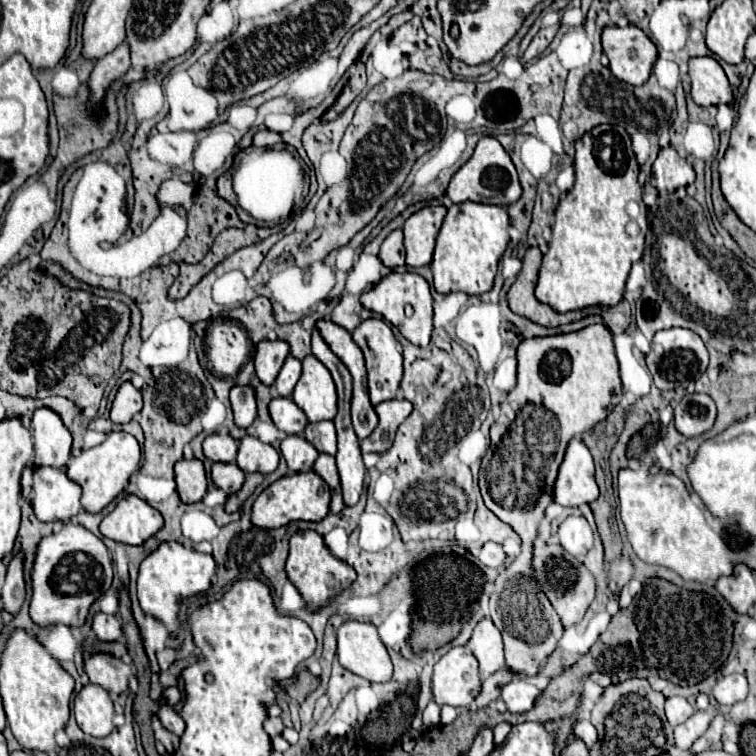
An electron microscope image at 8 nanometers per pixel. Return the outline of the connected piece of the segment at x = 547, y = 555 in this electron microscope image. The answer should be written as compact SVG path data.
M547 542L541 546L533 546L531 564L533 564L535 578L541 586L541 590L545 592L545 596L557 610L563 626L567 628L567 626L577 624L585 616L587 608L591 606L591 602L595 598L593 574L577 558L571 558L571 554L567 554L567 550L563 550L563 546L559 546L559 542Z

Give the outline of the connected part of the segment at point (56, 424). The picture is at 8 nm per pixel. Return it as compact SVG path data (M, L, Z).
M47 406L37 408L31 420L31 430L35 440L33 462L37 466L63 466L69 462L71 434L55 410Z

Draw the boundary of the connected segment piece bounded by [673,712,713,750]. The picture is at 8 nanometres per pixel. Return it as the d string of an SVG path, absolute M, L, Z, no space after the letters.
M695 712L691 718L687 718L687 722L675 726L675 746L679 750L689 750L693 746L693 742L703 736L703 732L707 730L709 722L713 720L713 712Z

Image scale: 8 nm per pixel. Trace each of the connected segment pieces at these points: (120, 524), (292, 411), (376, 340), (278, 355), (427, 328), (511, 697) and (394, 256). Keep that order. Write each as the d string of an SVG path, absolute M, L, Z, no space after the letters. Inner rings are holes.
M127 494L123 496L115 510L107 514L99 526L105 538L123 544L143 544L163 526L163 516L151 508L145 500Z
M273 398L269 402L269 414L275 422L275 426L287 434L303 434L307 426L307 416L291 398Z
M369 318L369 320L363 320L353 330L353 340L365 354L365 362L367 362L367 370L369 370L371 404L379 404L379 402L395 398L395 392L397 392L401 376L403 376L403 356L401 356L401 344L393 336L393 330L383 320Z
M261 340L255 352L255 372L263 384L273 384L277 372L281 370L289 346L283 340Z
M389 272L381 282L377 282L369 292L361 294L361 304L377 314L381 314L387 322L399 328L399 332L413 342L415 346L425 348L429 344L433 332L433 298L427 280L415 272ZM407 308L411 312L407 312Z
M511 680L509 684L503 686L501 698L507 704L507 710L513 714L523 714L529 712L531 706L535 706L541 690L533 684L525 684L521 680Z
M393 230L381 244L379 258L387 268L403 268L405 266L405 248L403 248L403 232Z

